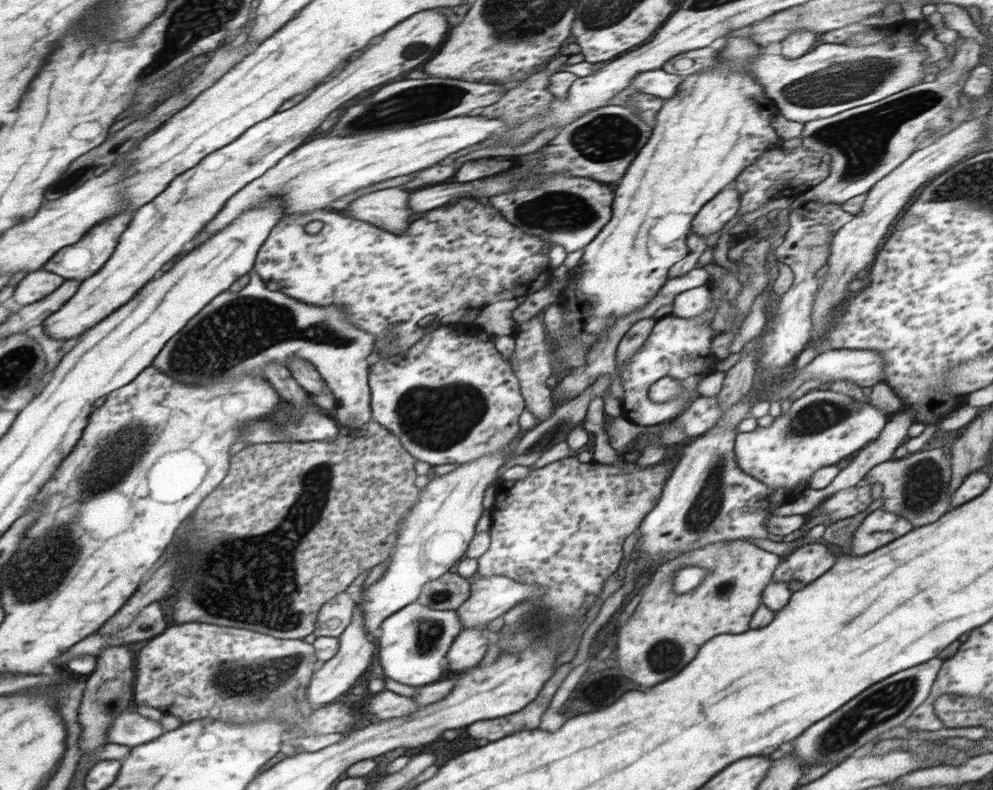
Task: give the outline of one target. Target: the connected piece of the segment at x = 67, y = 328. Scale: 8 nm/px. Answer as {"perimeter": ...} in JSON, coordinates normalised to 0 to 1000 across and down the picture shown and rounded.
{"perimeter":[[[444,11],[427,13],[402,28],[387,41],[379,56],[364,63],[364,70],[356,72],[359,76],[354,76],[346,89],[338,96],[332,95],[330,101],[312,114],[310,122],[298,134],[278,142],[269,152],[253,159],[244,172],[226,187],[212,192],[197,210],[178,223],[155,253],[138,263],[105,337],[85,353],[74,376],[43,405],[45,423],[56,430],[75,432],[97,413],[133,380],[148,357],[157,351],[161,341],[166,339],[169,330],[183,320],[185,309],[195,303],[217,276],[234,247],[254,228],[262,225],[291,192],[298,190],[328,149],[335,148],[343,132],[359,124],[367,114],[384,109],[402,94],[411,94],[421,81],[435,73],[447,43],[454,35]]]}

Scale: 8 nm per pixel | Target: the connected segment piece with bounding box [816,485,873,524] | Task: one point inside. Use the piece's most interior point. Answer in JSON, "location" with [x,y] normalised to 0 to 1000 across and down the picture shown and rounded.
{"location":[854,635]}

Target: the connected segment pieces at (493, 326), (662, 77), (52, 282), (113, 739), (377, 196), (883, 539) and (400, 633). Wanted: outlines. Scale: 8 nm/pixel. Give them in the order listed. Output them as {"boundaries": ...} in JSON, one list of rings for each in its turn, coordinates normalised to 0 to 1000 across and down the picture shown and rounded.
{"boundaries":[[[[518,377],[518,380],[506,380],[499,385],[489,387],[485,395],[481,396],[479,410],[483,410],[483,415],[491,418],[491,423],[496,425],[512,425],[519,419],[520,408],[515,401],[517,392],[522,390],[526,382],[526,377]]],[[[659,87],[640,95],[636,100],[635,111],[641,111],[645,118],[671,127],[682,119],[683,109],[689,99],[689,95],[673,94],[669,89]]],[[[46,339],[28,344],[16,361],[10,384],[18,389],[35,384],[52,372],[64,356],[64,351],[58,349]]],[[[133,899],[122,901],[120,909],[115,909],[109,923],[111,941],[125,944],[141,944],[151,937],[157,937],[165,929],[165,922],[141,903],[135,904]]],[[[389,238],[367,246],[354,253],[346,268],[377,286],[383,286],[385,281],[385,289],[397,296],[405,296],[411,289],[413,273],[417,273],[411,263],[411,243],[403,238]]],[[[886,642],[875,649],[868,658],[868,663],[862,668],[862,673],[858,676],[858,691],[855,696],[844,694],[842,703],[853,700],[858,704],[868,704],[880,699],[890,689],[914,676],[916,671],[918,671],[918,663],[914,663],[914,658],[898,648],[892,648],[889,642]]],[[[419,761],[404,770],[384,790],[381,804],[383,843],[390,858],[411,868],[429,868],[443,861],[449,848],[447,833],[463,803],[464,787],[459,772],[437,772]]]]}

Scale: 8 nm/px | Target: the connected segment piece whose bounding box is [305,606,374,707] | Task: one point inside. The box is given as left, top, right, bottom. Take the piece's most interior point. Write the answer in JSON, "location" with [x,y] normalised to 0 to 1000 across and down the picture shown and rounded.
{"location":[336,857]}

